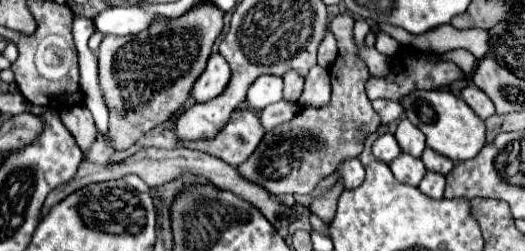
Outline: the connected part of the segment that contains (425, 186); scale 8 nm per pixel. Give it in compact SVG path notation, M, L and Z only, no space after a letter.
M427 172L419 184L419 190L423 194L427 194L429 198L443 198L443 190L445 190L445 176L435 174L435 172Z

